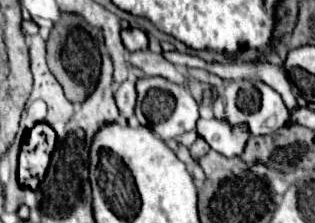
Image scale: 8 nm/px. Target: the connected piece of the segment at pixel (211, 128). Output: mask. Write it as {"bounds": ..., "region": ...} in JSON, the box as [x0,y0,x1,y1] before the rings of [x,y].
{"bounds":[198,118,250,158],"region":[[[210,118],[198,120],[198,134],[210,144],[212,150],[232,158],[232,156],[240,156],[246,140],[250,138],[248,126],[246,124],[238,124],[232,126],[226,120],[218,120],[218,118]]]}

